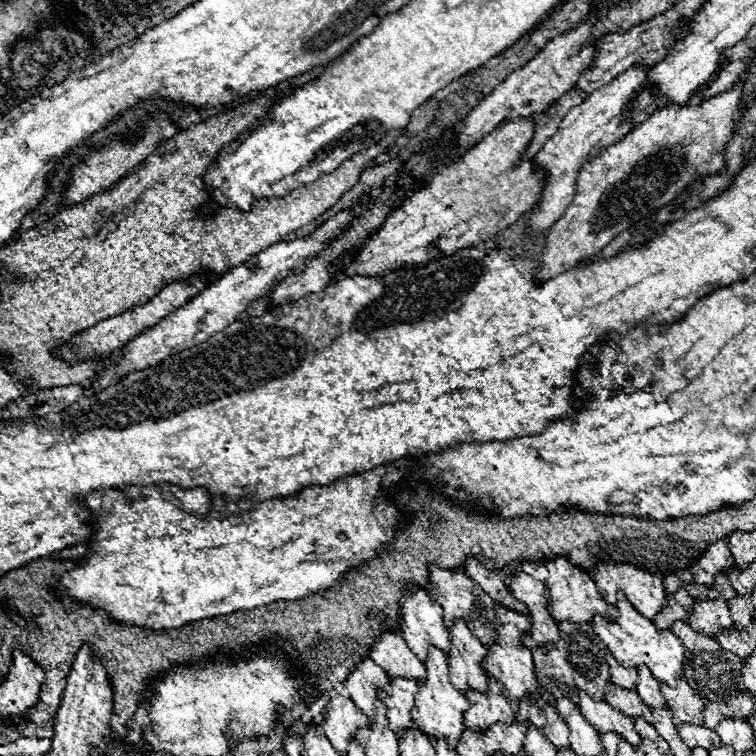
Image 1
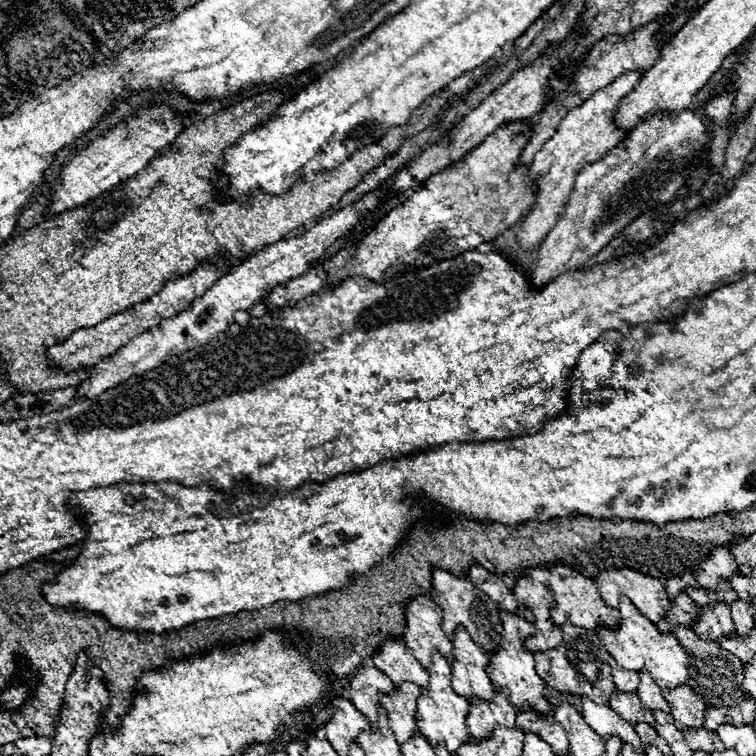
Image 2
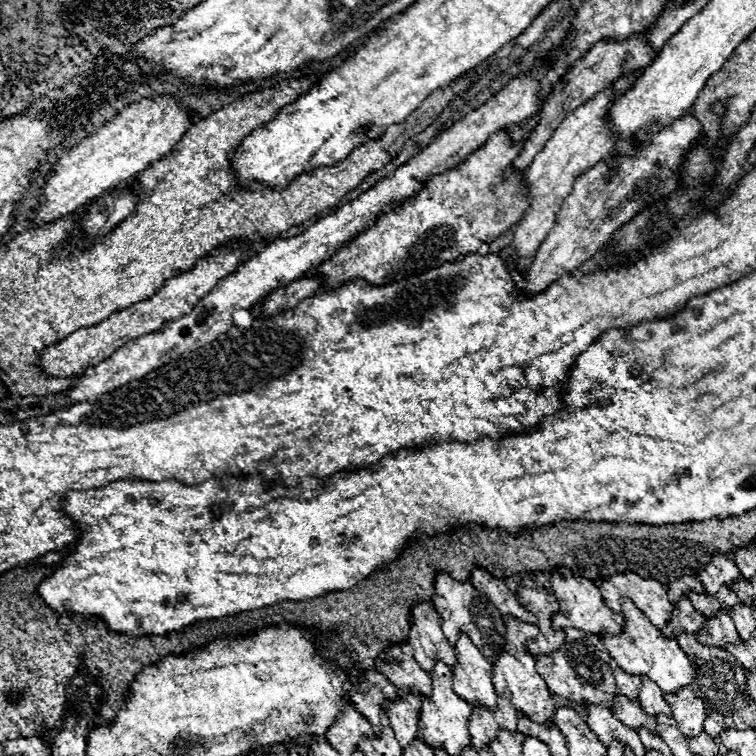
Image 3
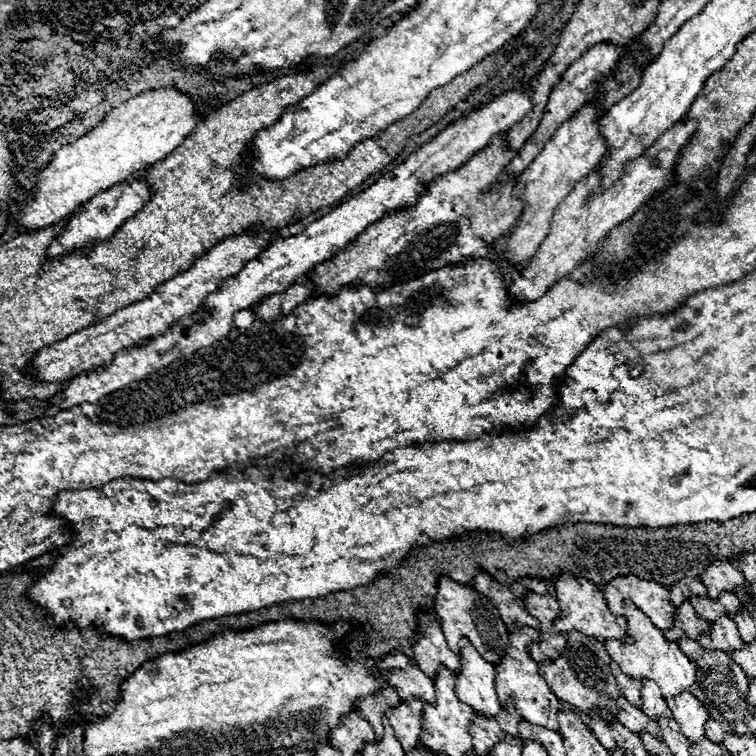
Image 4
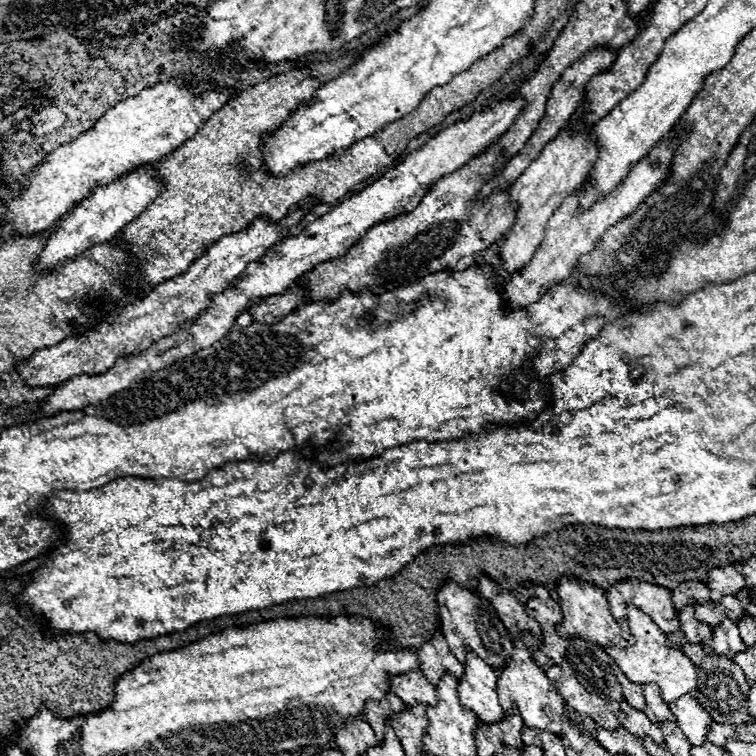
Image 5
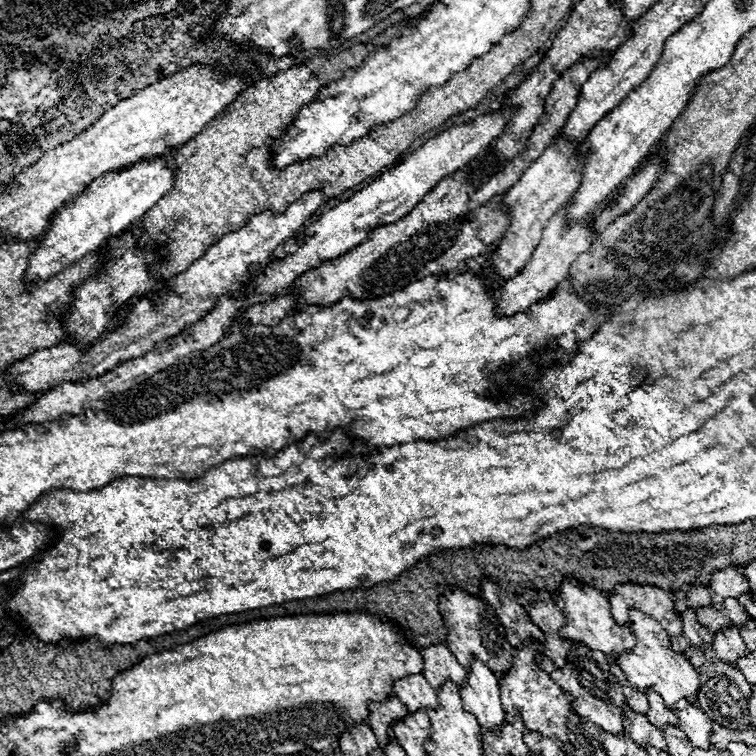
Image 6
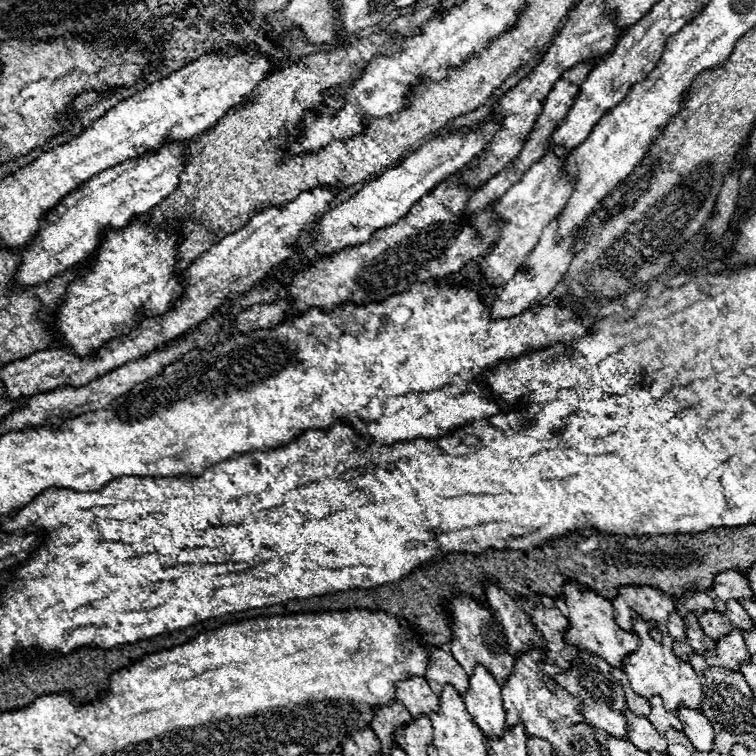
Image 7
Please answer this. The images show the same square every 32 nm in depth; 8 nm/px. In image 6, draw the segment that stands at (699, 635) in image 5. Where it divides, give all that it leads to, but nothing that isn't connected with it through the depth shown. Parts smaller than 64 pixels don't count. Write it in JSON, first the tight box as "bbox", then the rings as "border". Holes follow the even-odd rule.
{"bbox":[670,610,714,654],"border":[[[686,610],[680,618],[682,618],[682,624],[684,624],[684,626],[682,626],[682,628],[684,628],[684,632],[682,632],[682,636],[680,636],[680,638],[670,638],[672,648],[674,648],[676,652],[684,654],[684,652],[686,652],[686,646],[692,646],[692,648],[712,646],[714,638],[706,632],[706,628],[704,628],[704,626],[700,626],[700,624],[698,624],[694,610]]]}

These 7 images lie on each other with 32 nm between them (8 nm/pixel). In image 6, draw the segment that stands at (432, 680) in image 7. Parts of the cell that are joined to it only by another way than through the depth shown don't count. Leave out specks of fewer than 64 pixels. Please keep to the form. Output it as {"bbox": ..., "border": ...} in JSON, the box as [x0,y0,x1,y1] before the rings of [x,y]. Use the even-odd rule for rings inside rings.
{"bbox":[422,644,468,692],"border":[[[446,644],[422,648],[422,654],[424,654],[424,678],[436,692],[446,680],[452,680],[458,688],[464,688],[468,674],[452,656],[452,652],[446,648]]]}

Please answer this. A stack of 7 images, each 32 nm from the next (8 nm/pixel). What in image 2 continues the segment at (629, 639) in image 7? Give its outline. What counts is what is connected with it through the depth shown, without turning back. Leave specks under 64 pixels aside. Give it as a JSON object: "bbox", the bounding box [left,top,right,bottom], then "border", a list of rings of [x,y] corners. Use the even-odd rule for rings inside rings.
{"bbox":[548,562,620,630],"border":[[[558,562],[550,568],[550,580],[548,586],[552,590],[552,596],[556,600],[556,608],[552,610],[552,622],[554,626],[564,626],[564,624],[572,624],[572,626],[580,626],[586,630],[598,630],[598,626],[602,624],[608,630],[616,630],[620,626],[620,612],[614,608],[608,608],[606,602],[602,600],[594,580],[574,572],[570,566]]]}

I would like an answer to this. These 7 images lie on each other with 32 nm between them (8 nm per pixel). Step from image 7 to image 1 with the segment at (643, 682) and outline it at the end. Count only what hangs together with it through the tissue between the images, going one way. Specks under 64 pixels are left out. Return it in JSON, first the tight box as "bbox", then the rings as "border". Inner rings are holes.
{"bbox":[594,596,684,686],"border":[[[624,596],[618,598],[618,606],[620,616],[614,624],[606,624],[606,620],[602,620],[598,616],[598,620],[594,620],[594,630],[598,632],[598,638],[602,640],[602,644],[610,650],[610,654],[616,658],[616,662],[624,668],[638,668],[640,664],[646,664],[648,670],[652,672],[652,676],[658,680],[658,684],[666,684],[666,686],[676,686],[678,680],[684,678],[684,646],[682,640],[678,640],[678,636],[672,630],[658,630],[648,618],[644,618]]]}

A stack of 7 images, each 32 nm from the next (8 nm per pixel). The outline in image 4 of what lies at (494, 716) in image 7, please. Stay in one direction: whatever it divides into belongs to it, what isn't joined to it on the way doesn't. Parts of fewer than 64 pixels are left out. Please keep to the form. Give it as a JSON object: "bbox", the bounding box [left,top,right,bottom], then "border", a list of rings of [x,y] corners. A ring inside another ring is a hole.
{"bbox":[456,642,500,718],"border":[[[462,642],[462,672],[456,676],[456,694],[472,710],[486,718],[500,712],[500,702],[494,690],[496,670],[468,642]]]}

